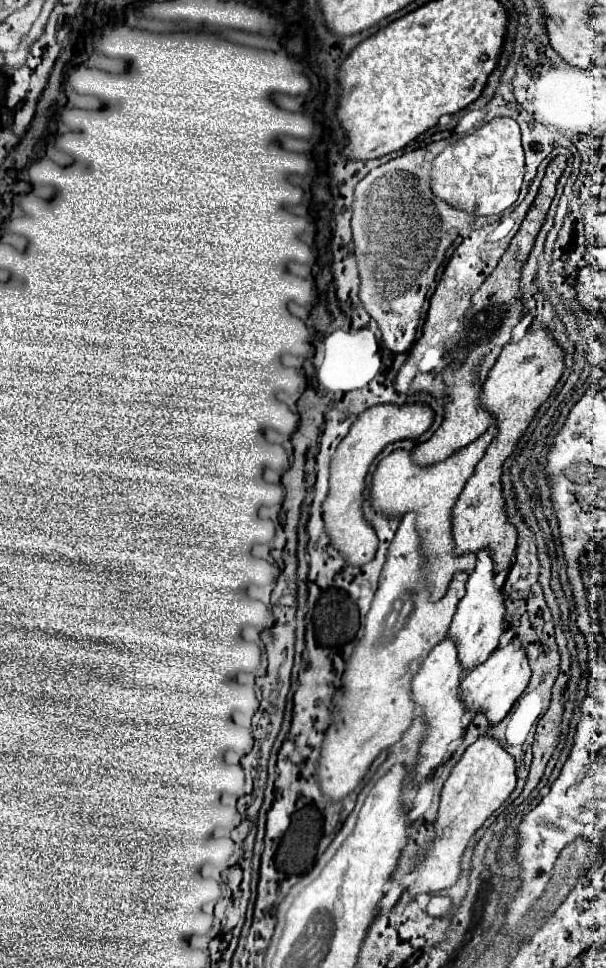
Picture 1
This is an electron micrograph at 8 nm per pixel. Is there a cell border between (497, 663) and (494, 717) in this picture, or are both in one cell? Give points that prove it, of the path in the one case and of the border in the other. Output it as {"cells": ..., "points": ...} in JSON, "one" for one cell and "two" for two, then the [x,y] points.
{"cells":"one","points":[[498,690]]}

